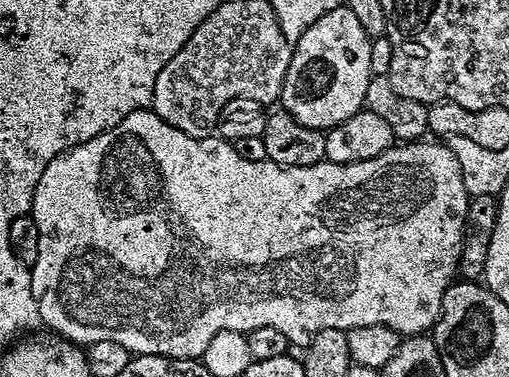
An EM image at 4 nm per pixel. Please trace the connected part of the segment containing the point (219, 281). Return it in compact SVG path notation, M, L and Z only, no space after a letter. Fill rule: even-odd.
M150 108L129 112L129 116L125 116L125 120L121 120L121 124L117 124L97 136L93 136L93 140L85 140L81 144L72 147L71 150L56 156L47 165L45 172L41 172L41 180L37 180L35 195L31 201L29 213L31 219L37 224L39 239L37 240L37 260L30 263L29 269L31 271L31 291L39 309L39 321L43 326L47 325L49 329L57 333L54 335L57 335L60 339L74 342L84 348L88 348L95 341L113 341L116 344L121 344L123 348L128 350L131 356L160 354L170 359L193 358L196 360L202 359L209 340L213 340L213 336L217 336L217 332L225 332L226 330L242 330L246 332L253 328L278 328L281 332L285 332L287 341L292 347L299 346L299 348L306 347L313 335L325 328L349 331L362 326L381 324L382 326L393 328L401 336L422 335L434 327L435 321L439 318L439 313L441 312L441 300L445 296L447 289L451 287L452 282L456 281L459 272L459 257L461 256L461 240L463 239L463 221L465 220L465 212L467 211L467 203L469 201L461 166L457 164L457 156L453 156L450 145L440 144L438 141L435 141L436 143L427 141L416 140L414 142L393 144L388 150L381 152L381 156L373 156L373 160L361 160L353 164L337 164L336 162L324 160L308 166L282 166L276 162L268 162L266 160L262 162L245 160L245 156L237 156L232 143L226 142L224 138L218 136L194 138L191 134L181 132L181 128L173 128L173 124L161 120L161 116L157 116L155 111Z

